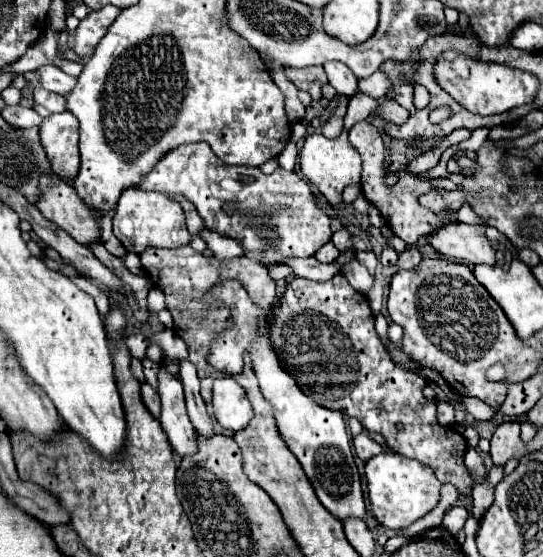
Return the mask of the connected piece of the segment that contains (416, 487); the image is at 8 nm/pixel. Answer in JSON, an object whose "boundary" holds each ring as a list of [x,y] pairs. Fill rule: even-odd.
{"boundary":[[[385,451],[377,457],[371,457],[365,463],[365,477],[367,477],[367,493],[371,503],[371,513],[377,523],[385,529],[399,531],[427,515],[439,503],[439,489],[441,481],[435,477],[431,467],[407,459],[395,451]]]}

